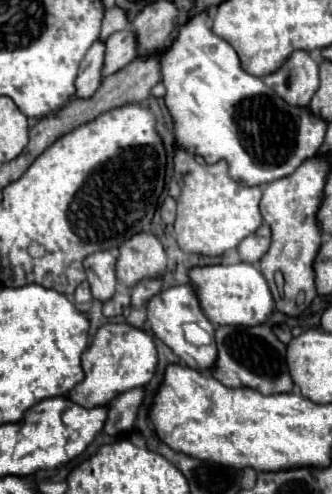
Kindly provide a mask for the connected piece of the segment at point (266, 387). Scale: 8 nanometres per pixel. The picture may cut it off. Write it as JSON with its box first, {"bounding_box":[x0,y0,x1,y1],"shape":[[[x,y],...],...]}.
{"bounding_box":[210,324,294,394],"shape":[[[268,324],[214,326],[214,340],[218,348],[218,358],[210,374],[224,386],[246,386],[258,390],[260,394],[282,394],[294,390],[294,382],[286,364],[286,346],[276,338]]]}

